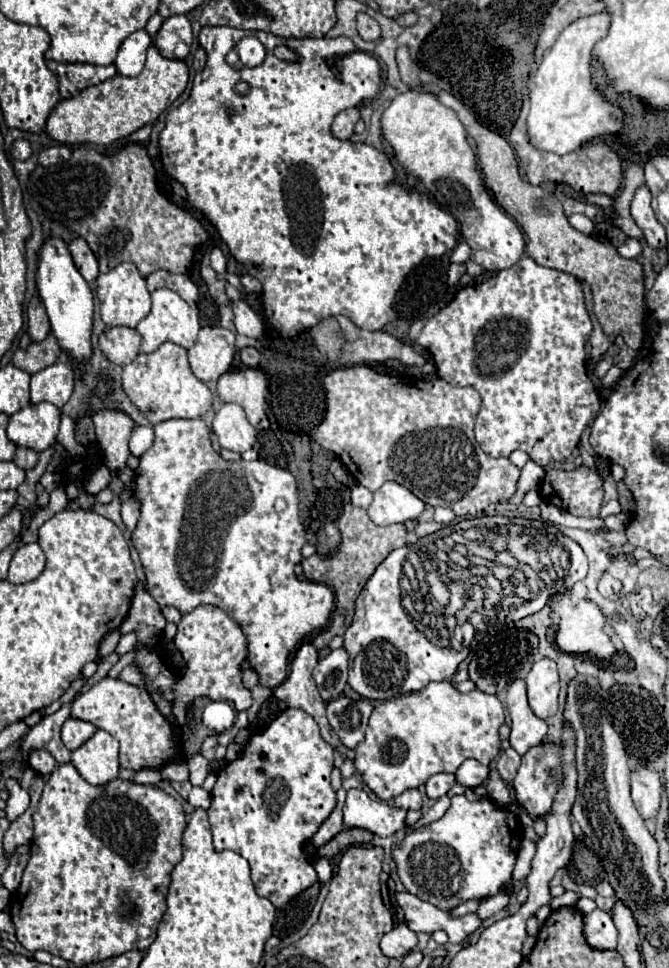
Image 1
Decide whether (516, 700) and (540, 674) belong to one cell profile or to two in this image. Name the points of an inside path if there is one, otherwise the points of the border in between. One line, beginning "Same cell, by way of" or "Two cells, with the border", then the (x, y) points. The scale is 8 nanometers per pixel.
Two cells, with the border (523, 677), (527, 686), (527, 697), (532, 712), (538, 718), (546, 721)

